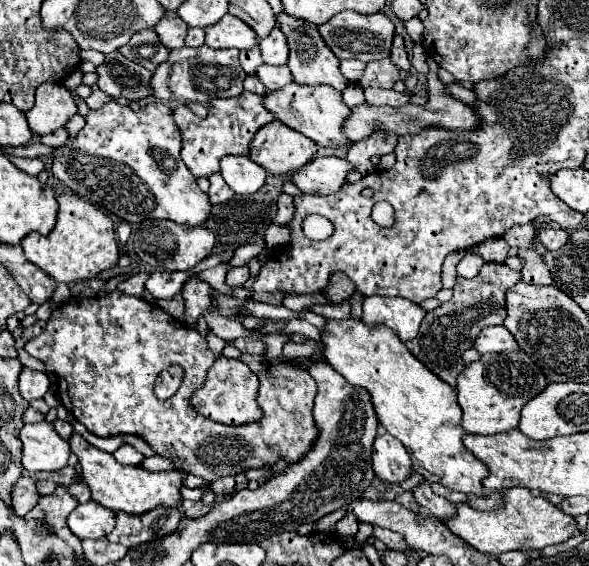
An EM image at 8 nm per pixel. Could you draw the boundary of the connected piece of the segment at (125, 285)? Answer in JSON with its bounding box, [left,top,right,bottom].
[117,272,149,298]

